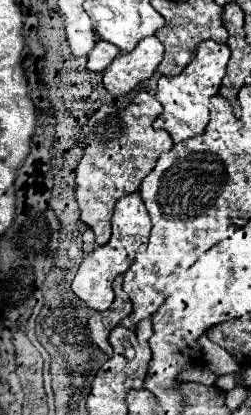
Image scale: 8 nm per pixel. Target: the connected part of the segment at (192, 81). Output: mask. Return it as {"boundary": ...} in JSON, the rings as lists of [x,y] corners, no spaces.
{"boundary":[[[208,39],[196,47],[194,61],[188,63],[180,75],[176,77],[162,75],[158,79],[158,89],[156,89],[156,99],[162,105],[162,113],[154,121],[154,129],[166,129],[174,139],[174,143],[200,135],[208,123],[208,99],[218,93],[220,81],[226,73],[228,59],[230,59],[228,45]]]}

